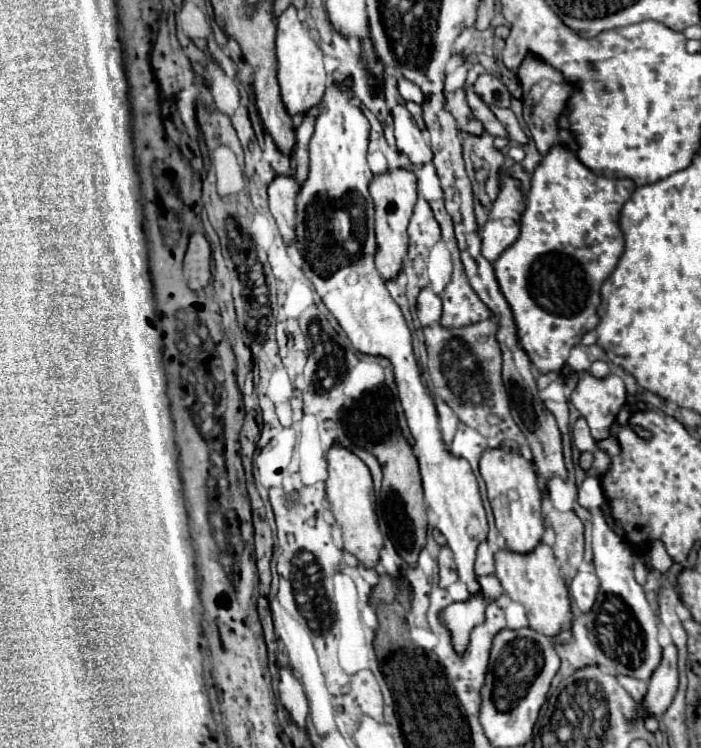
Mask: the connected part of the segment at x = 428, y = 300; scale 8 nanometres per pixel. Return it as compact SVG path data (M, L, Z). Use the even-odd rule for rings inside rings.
M425 288L419 294L417 316L419 316L419 322L421 322L423 328L433 326L433 324L437 324L441 320L441 300L431 288Z

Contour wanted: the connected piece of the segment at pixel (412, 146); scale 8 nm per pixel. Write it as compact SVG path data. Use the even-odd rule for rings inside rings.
M397 104L393 108L393 122L395 122L395 138L397 138L397 148L399 152L407 154L407 158L421 166L431 160L431 150L425 144L421 130L417 128L413 116L403 104Z

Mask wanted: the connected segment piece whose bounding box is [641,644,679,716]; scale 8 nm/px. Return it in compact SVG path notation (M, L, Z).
M669 644L663 648L663 660L649 680L649 692L645 694L645 708L641 708L643 714L653 712L653 716L661 716L673 700L677 684L679 684L677 646Z

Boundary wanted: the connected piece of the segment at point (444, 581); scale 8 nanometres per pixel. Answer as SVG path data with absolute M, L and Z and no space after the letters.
M447 546L441 548L439 552L439 586L441 588L449 588L453 582L457 582L457 566L455 566L455 560L453 560L453 552L449 552Z

